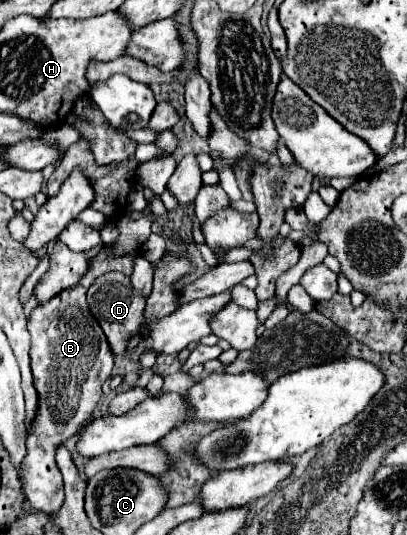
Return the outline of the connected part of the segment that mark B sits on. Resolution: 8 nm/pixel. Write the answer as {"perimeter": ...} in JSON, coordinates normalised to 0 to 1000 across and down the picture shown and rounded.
{"perimeter":[[[258,456],[224,486],[224,505],[194,523],[194,531],[135,550],[120,564],[86,572],[66,602],[66,617],[76,624],[76,692],[96,733],[96,766],[66,815],[66,849],[52,864],[47,897],[71,946],[111,957],[115,964],[140,957],[155,942],[155,897],[135,867],[135,837],[214,793],[248,744],[248,725],[278,692],[273,650],[248,609],[238,602],[214,602],[219,576],[209,561],[214,538],[248,512],[287,505],[322,516],[327,490],[346,479],[346,467],[283,479],[278,464],[283,456]]]}

